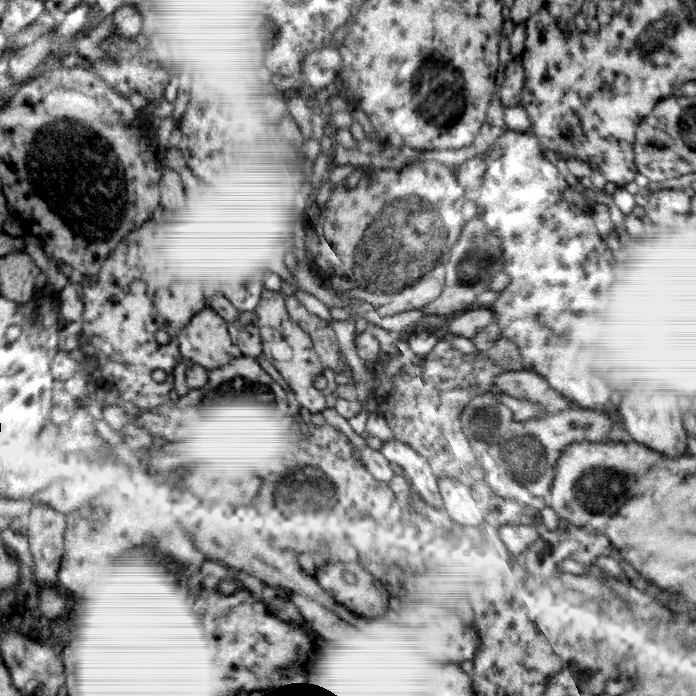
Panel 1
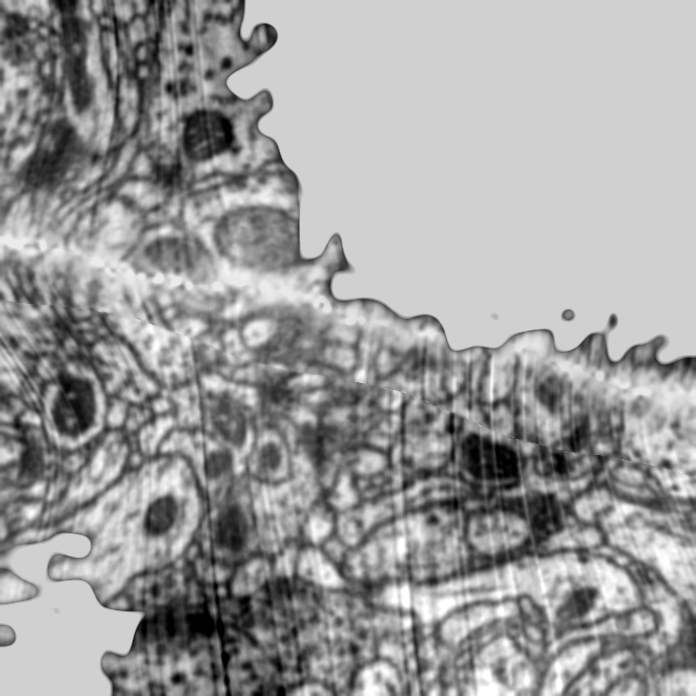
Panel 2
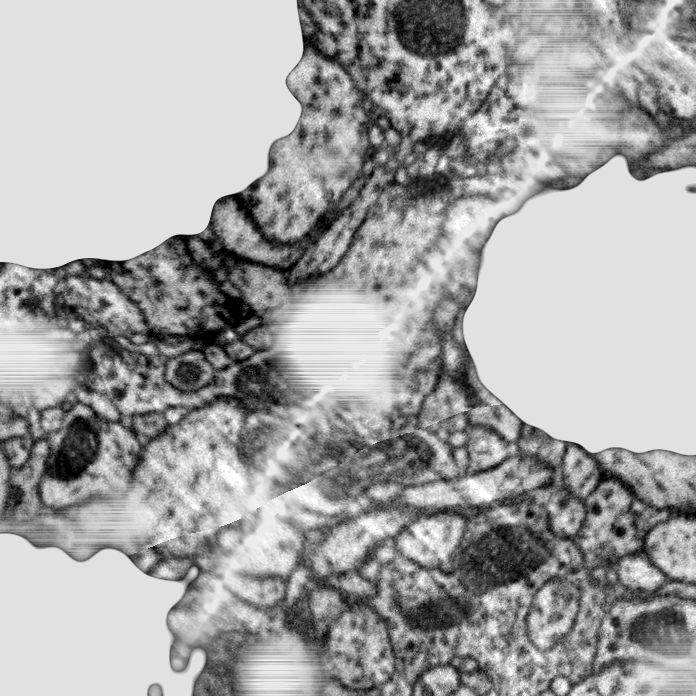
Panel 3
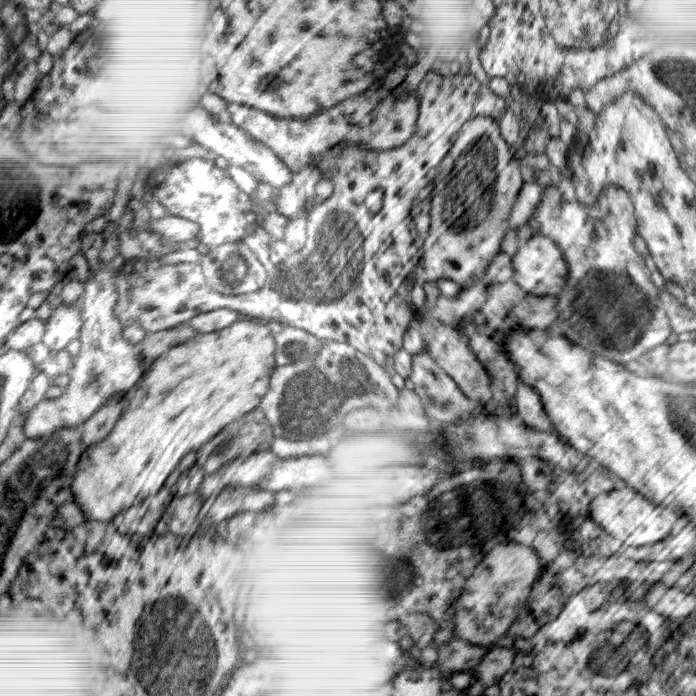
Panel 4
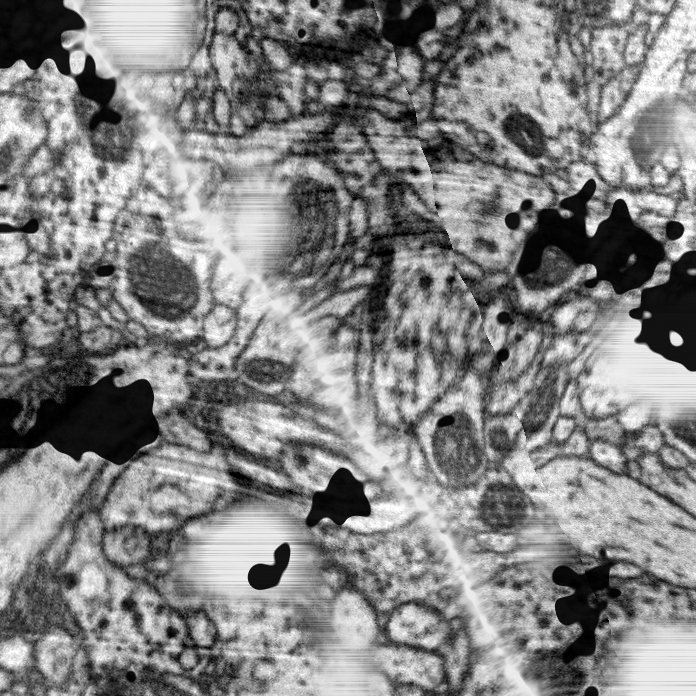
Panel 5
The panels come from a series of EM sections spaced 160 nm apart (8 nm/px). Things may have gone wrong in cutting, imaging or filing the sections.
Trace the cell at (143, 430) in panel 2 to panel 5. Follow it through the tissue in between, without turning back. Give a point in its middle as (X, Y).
(609, 456)

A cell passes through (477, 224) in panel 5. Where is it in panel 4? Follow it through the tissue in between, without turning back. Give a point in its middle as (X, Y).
(370, 117)

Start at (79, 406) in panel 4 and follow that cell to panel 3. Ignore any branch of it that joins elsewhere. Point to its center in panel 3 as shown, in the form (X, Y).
(92, 458)

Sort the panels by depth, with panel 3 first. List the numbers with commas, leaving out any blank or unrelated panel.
3, 4, 5, 2, 1

